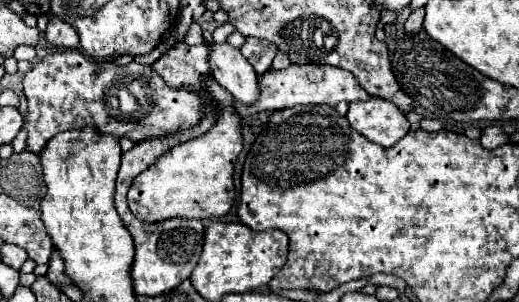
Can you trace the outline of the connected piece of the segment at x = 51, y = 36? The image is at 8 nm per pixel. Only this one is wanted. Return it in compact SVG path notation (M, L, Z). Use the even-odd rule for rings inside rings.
M49 17L45 39L59 49L77 49L79 47L79 33L75 33L73 25L59 21L59 17Z

